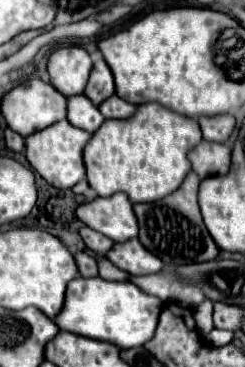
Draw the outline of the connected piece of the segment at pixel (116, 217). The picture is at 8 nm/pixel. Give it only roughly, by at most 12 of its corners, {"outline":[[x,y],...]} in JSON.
{"outline":[[125,193],[77,207],[77,217],[115,243],[137,237]]}

